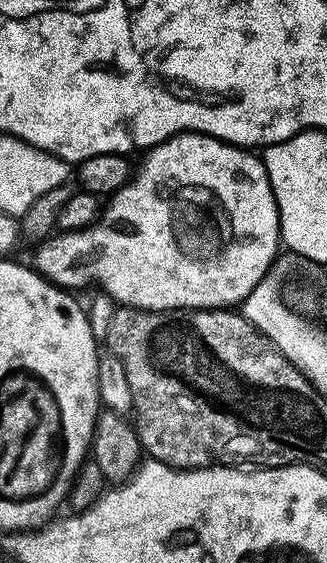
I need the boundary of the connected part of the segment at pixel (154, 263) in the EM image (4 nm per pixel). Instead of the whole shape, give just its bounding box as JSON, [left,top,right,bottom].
[35,134,283,314]

